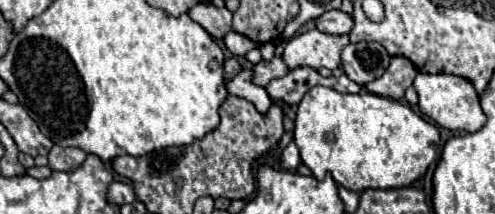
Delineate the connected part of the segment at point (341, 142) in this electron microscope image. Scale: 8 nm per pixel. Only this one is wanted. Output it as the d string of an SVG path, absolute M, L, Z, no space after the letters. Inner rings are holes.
M318 85L298 105L294 143L300 149L302 163L310 167L316 179L330 173L338 185L360 193L364 189L400 189L420 179L436 161L440 131L396 99L368 91L358 95L338 93ZM326 133L334 135L332 143L324 139Z

